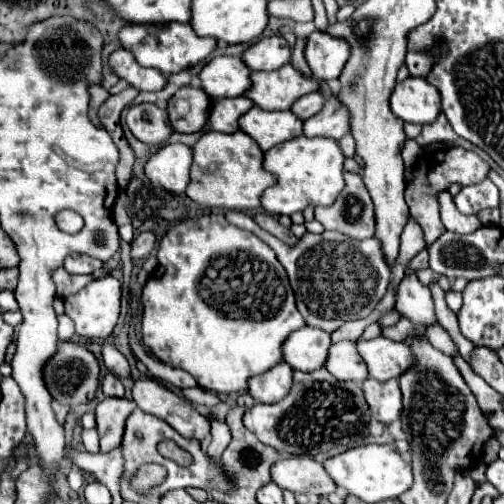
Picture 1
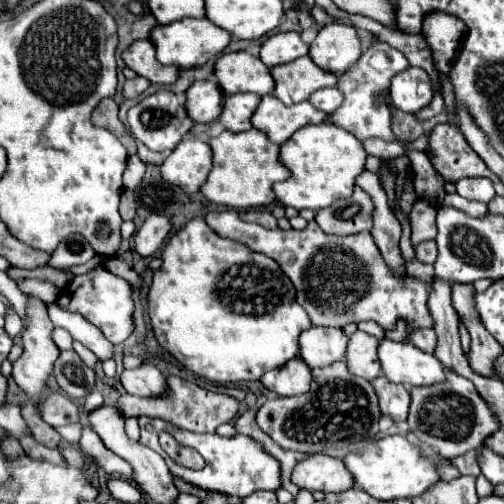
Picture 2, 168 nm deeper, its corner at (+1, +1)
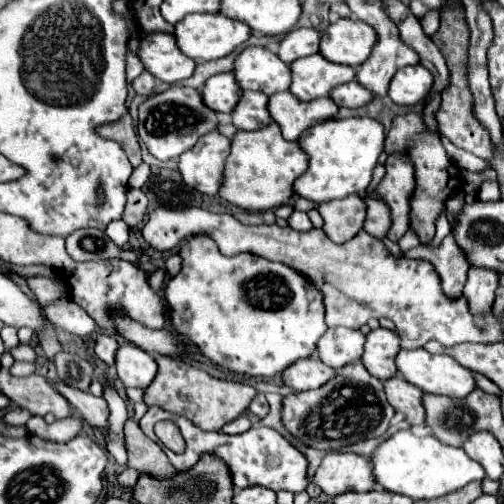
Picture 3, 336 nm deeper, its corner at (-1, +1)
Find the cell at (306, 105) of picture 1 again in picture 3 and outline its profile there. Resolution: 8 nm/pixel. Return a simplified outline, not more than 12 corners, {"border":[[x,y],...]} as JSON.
{"border":[[356,80],[336,86],[338,106],[362,108],[374,94]]}

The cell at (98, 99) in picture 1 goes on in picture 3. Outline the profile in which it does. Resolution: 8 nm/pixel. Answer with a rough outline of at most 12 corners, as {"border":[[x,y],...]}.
{"border":[[130,114],[100,128],[104,138],[122,144],[134,168],[142,164]]}

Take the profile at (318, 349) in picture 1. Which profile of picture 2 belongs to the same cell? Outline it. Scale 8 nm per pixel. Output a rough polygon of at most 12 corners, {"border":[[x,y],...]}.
{"border":[[312,326],[300,334],[300,358],[310,368],[344,360],[348,336]]}

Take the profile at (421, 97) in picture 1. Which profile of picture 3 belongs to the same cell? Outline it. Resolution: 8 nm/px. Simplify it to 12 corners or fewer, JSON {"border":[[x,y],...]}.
{"border":[[420,64],[390,80],[388,96],[412,106],[428,96],[434,78]]}

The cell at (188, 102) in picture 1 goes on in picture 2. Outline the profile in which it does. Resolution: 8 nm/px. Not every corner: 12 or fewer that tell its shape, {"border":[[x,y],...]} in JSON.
{"border":[[214,80],[186,90],[192,122],[208,124],[222,112],[224,94]]}

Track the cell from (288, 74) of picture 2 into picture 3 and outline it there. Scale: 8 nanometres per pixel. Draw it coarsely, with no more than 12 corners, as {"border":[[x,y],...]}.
{"border":[[320,54],[290,64],[292,94],[300,100],[328,96],[356,78],[356,68]]}

